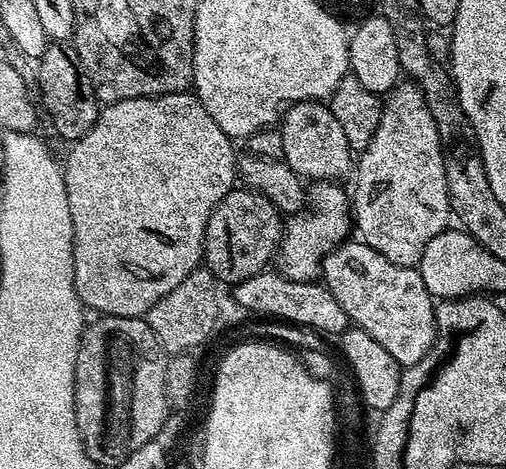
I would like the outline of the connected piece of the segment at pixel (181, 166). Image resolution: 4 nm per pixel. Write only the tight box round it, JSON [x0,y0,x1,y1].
[63,90,238,317]

